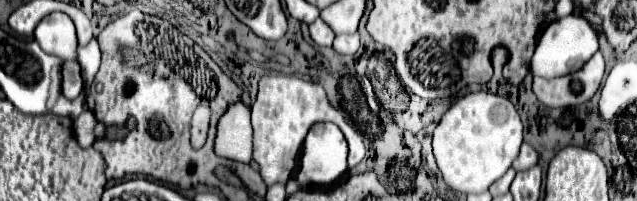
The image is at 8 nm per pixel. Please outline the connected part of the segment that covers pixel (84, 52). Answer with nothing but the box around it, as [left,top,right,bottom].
[78,38,100,86]

